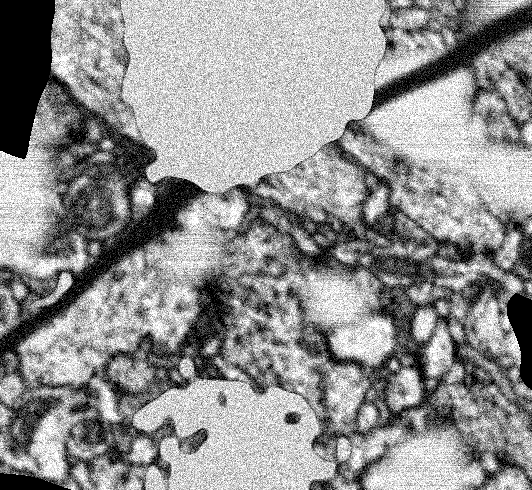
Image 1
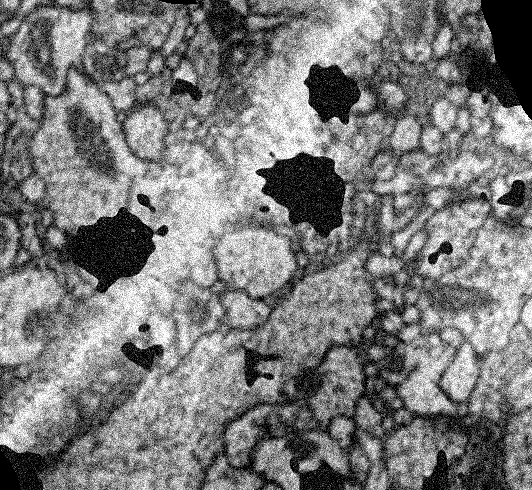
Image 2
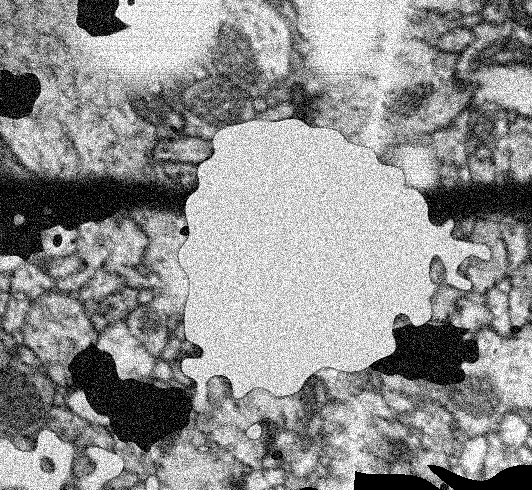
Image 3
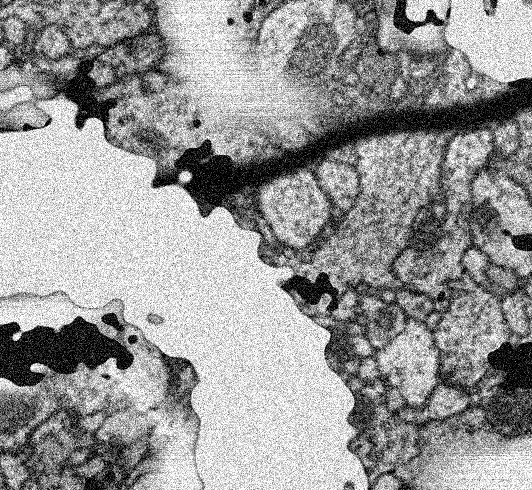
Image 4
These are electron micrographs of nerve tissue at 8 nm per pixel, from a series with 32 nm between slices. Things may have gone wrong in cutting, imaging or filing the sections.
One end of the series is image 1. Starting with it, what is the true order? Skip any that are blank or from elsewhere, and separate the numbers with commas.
1, 4, 3, 2

